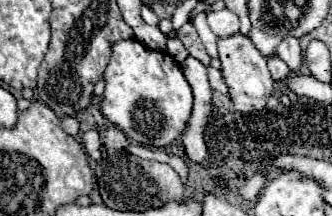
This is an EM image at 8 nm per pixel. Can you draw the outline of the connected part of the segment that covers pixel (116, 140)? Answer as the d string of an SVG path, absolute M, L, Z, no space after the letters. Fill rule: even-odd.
M109 127L107 133L105 133L105 137L103 137L103 147L105 147L105 149L117 149L117 151L123 151L123 149L129 147L129 141L127 141L127 137L123 135L121 129Z

